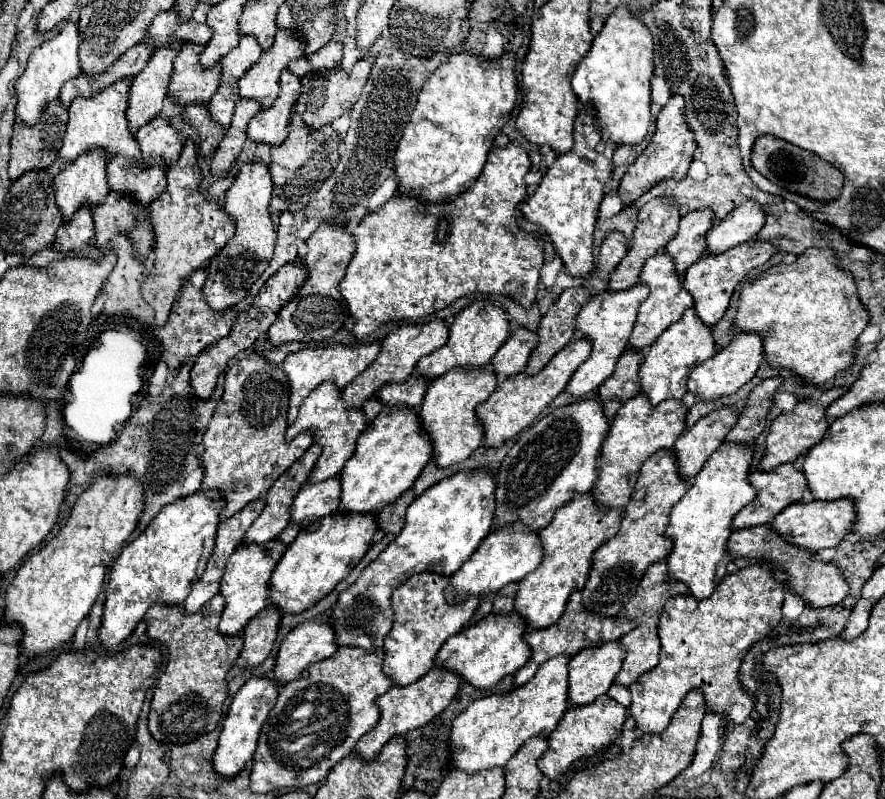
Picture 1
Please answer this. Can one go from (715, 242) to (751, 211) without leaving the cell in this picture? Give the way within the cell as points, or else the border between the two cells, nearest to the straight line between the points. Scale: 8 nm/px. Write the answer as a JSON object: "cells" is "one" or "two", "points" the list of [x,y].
{"cells":"one","points":[[734,226]]}

